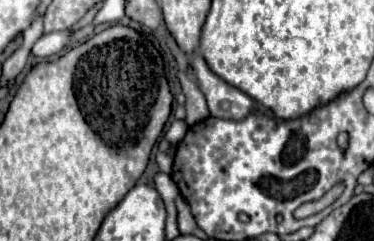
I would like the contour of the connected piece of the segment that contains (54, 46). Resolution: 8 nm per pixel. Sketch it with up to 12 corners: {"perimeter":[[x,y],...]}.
{"perimeter":[[69,32],[43,34],[33,56],[49,58],[63,52]]}

